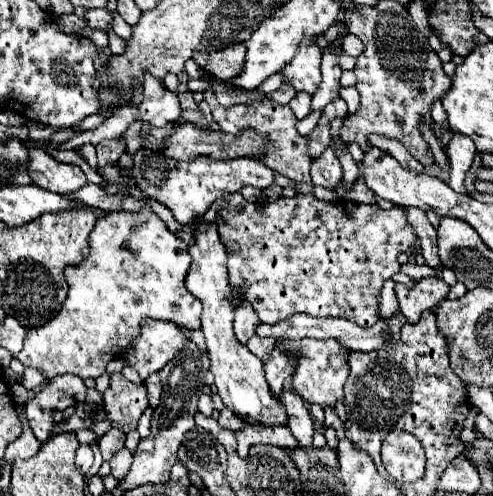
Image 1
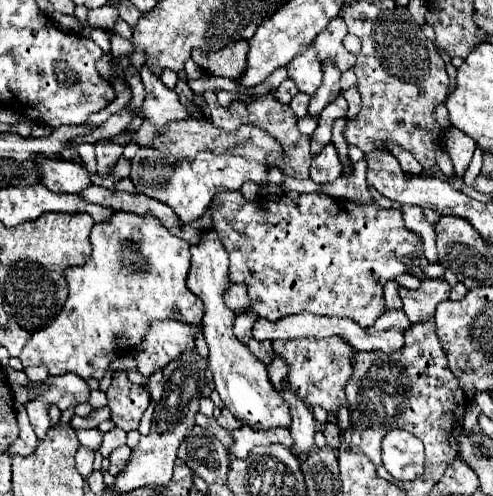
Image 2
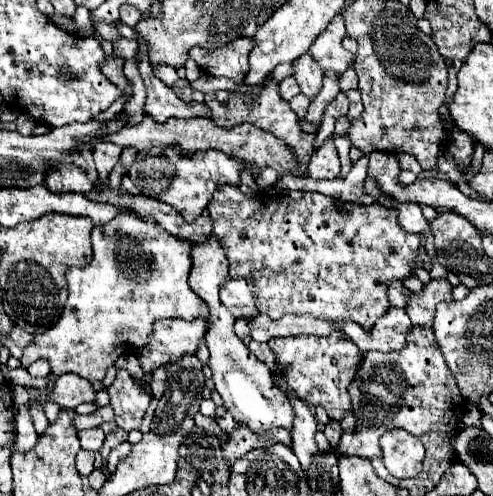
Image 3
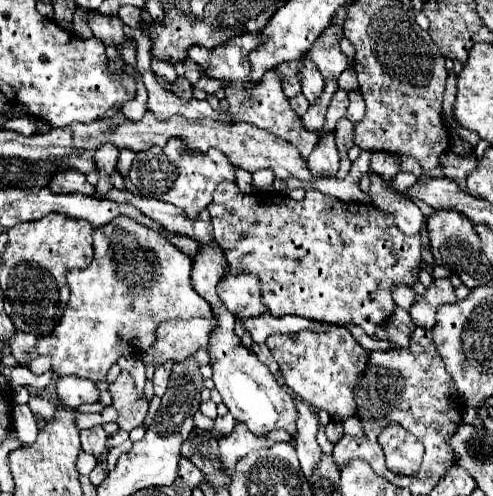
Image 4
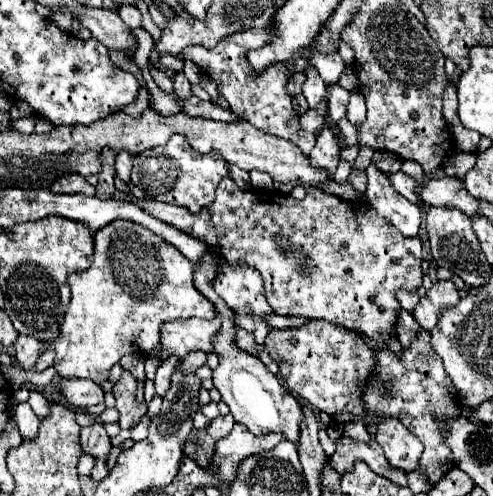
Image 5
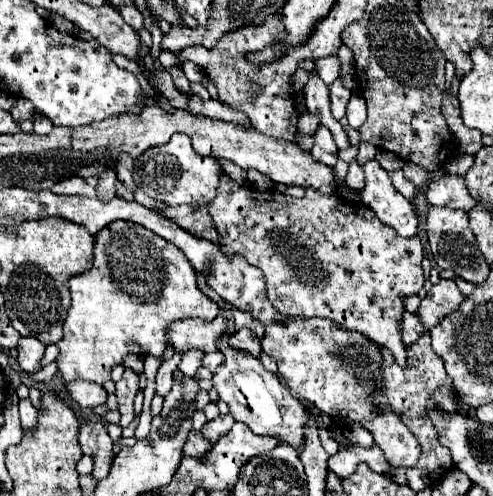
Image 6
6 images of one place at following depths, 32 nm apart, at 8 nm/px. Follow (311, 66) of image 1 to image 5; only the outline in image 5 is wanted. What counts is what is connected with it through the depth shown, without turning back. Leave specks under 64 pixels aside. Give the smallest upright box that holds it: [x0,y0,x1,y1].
[302,68,328,108]

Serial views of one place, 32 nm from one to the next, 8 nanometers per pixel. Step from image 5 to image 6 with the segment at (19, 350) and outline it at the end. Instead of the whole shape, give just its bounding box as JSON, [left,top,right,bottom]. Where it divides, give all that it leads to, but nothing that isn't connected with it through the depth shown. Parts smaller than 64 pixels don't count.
[16,338,46,374]

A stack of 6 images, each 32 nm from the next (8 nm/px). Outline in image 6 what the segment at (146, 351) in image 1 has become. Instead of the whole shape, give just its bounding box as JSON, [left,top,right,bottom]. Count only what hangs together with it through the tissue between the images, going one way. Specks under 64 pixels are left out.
[168,310,226,352]

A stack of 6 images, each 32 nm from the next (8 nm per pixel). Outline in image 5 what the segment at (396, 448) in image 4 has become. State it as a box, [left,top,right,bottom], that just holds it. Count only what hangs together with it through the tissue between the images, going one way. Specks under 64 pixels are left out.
[374,418,422,472]

